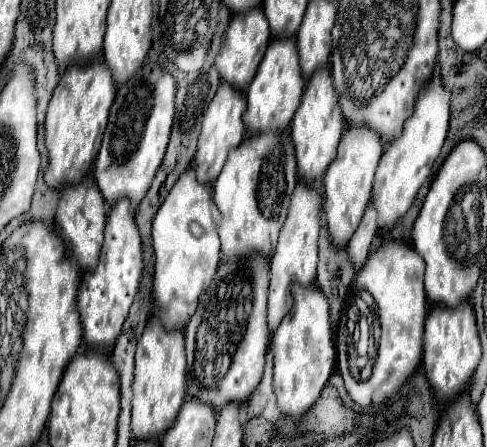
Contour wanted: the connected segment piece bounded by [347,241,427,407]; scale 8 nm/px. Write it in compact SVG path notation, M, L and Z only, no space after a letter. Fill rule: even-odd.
M385 241L375 253L369 255L365 267L355 273L353 285L365 289L373 295L377 303L377 317L381 321L379 355L373 373L363 383L347 383L351 399L359 405L383 403L407 381L407 377L417 369L423 351L423 325L427 317L427 299L423 289L425 263L413 247L399 241Z

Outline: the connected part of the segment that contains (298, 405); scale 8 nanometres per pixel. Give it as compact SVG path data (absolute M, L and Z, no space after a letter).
M293 285L293 309L271 337L273 351L273 389L281 413L291 417L301 417L313 407L323 385L335 371L335 343L329 317L329 303L317 285L301 287Z

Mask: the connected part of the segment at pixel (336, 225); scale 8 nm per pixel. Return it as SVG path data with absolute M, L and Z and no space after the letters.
M357 123L347 127L337 147L337 155L327 167L323 177L323 189L325 189L323 211L327 215L329 237L337 247L345 247L353 231L359 227L361 215L371 199L371 183L373 183L373 175L381 155L383 155L383 145L379 135L373 129L365 125L357 125Z

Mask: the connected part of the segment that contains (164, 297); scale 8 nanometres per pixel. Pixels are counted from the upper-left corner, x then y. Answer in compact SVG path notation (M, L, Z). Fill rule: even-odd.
M191 165L185 173L181 173L153 219L153 297L155 309L167 329L181 329L193 317L199 295L215 277L221 257L217 225L219 211L213 203L211 185L199 183L195 179L195 165Z

